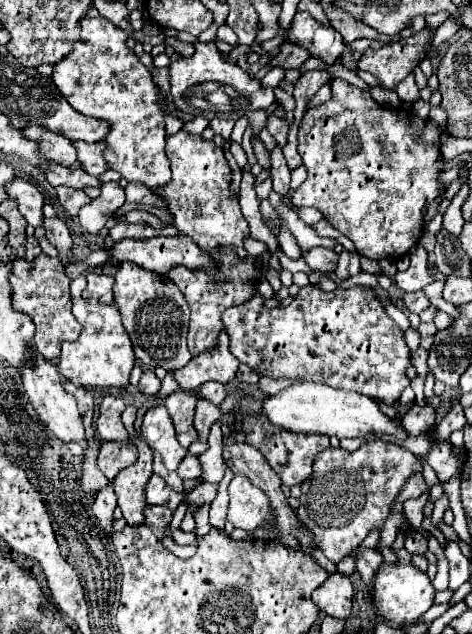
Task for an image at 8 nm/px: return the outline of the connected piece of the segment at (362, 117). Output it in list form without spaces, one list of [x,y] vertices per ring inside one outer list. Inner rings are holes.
[[[332,80],[332,98],[316,108],[310,108],[306,110],[302,122],[300,122],[300,128],[298,128],[298,152],[302,156],[302,164],[306,166],[308,170],[308,178],[304,180],[304,184],[294,190],[294,196],[292,196],[292,204],[294,206],[314,206],[318,208],[326,220],[340,232],[344,234],[346,238],[350,238],[356,246],[356,250],[372,260],[378,260],[378,258],[400,258],[404,254],[408,254],[408,250],[412,246],[418,244],[420,236],[422,236],[422,224],[424,224],[424,208],[428,202],[432,202],[440,192],[440,184],[438,184],[438,174],[442,172],[442,154],[440,154],[440,132],[438,132],[438,126],[432,122],[432,120],[422,120],[418,118],[416,114],[412,112],[406,112],[406,110],[392,110],[392,108],[386,108],[386,106],[380,106],[376,104],[370,94],[366,90],[360,90],[352,84],[348,84],[346,80]]]

